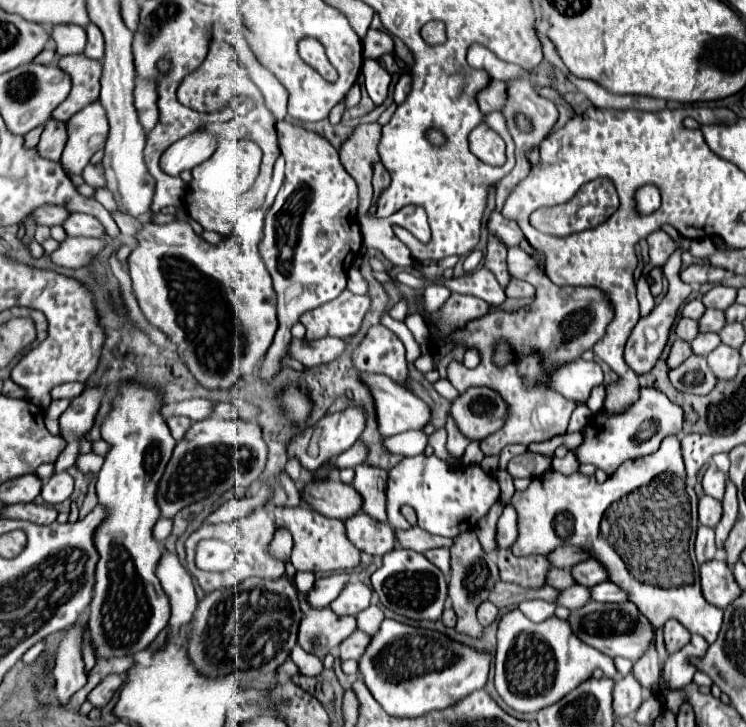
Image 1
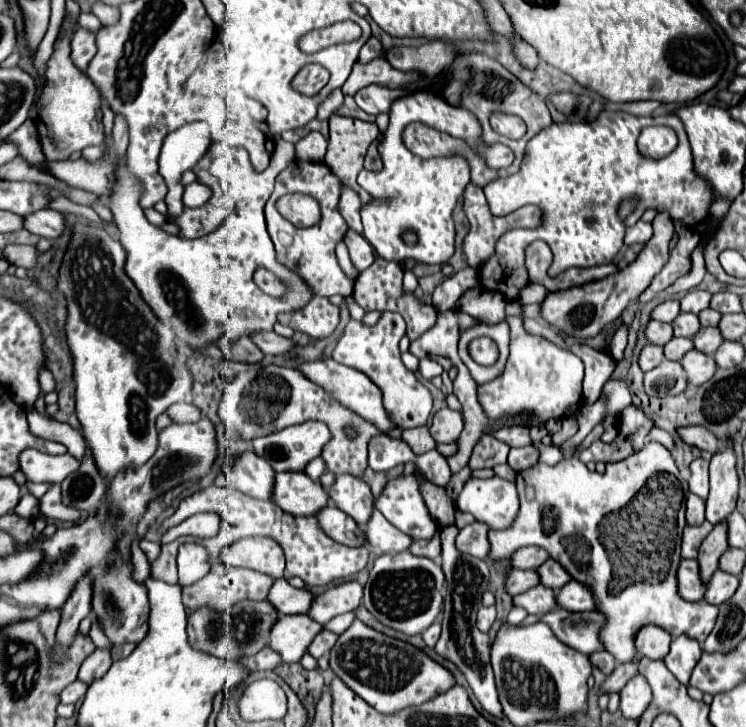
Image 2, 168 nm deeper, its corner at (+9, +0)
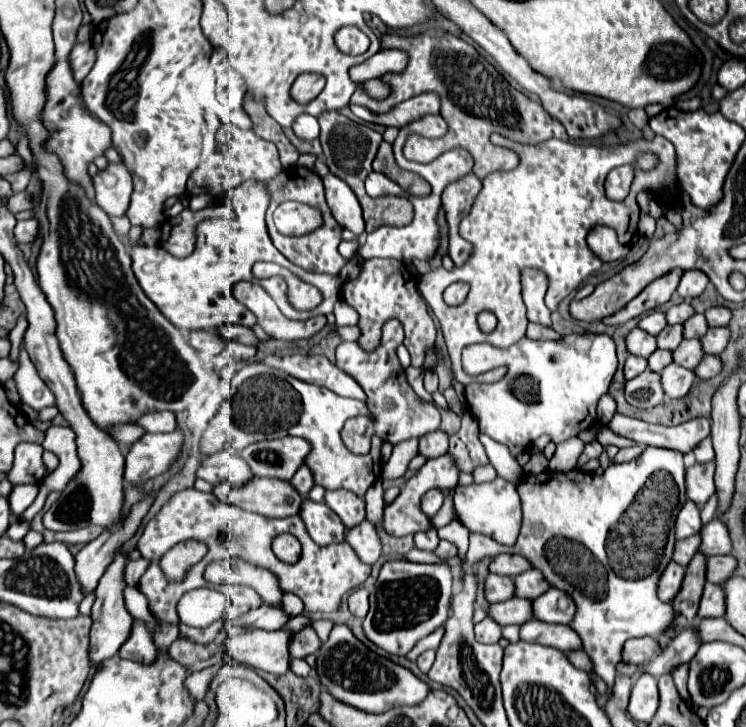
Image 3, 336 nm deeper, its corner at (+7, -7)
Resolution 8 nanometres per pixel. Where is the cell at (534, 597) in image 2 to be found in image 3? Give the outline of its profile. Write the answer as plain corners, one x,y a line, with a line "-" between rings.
509,598
499,604
491,604
489,616
497,620
497,624
507,626
507,624
525,624
533,618
533,604
531,600
525,598

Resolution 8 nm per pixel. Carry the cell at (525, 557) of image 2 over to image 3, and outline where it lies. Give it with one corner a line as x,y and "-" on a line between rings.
501,554
497,558
493,558
489,570
493,574
501,574
501,576
519,576
521,572
527,572
531,566
529,560
525,560
519,554

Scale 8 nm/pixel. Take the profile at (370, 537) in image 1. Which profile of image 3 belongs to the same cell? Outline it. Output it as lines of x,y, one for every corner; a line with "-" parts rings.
305,500
299,514
309,530
309,536
319,544
337,544
345,542
345,526
335,512
329,512
327,504
317,504
313,500

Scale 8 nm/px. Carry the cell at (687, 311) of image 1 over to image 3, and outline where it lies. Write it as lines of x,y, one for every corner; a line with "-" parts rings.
655,310
655,312
649,312
645,318
641,318
641,322
639,322
639,328
643,328
645,332
649,332
649,334
659,334
663,328
667,326
667,318
665,318
665,314
661,312
661,310

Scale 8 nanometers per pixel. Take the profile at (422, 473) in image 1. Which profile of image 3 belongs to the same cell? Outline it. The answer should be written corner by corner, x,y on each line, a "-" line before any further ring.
495,478
493,482
483,482
483,484
457,486
457,490
455,490
455,512
457,512
459,520
471,532
491,536
499,544
511,546
519,536
521,500
519,500
519,494
517,494
517,486
503,480
503,478

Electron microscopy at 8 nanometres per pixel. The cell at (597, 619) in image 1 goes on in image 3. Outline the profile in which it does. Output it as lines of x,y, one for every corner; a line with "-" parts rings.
541,620
525,622
525,626
521,626
521,640
549,644
553,648
559,648
565,654
583,648
581,638
577,636
577,632
573,632
571,626
567,626
567,624
547,624
547,622
541,622

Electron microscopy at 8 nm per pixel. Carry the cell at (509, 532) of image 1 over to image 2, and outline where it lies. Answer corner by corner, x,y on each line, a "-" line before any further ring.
475,521
475,523
459,529
459,535
455,539
455,547
461,553
467,553
467,555
473,555
479,559
487,559
487,551
489,551
487,531
489,531
487,525

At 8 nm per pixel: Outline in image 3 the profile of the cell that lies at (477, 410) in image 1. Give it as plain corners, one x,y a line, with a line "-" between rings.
435,430
419,438
419,454
423,454
425,458
443,456
447,448
449,448
449,436
443,430

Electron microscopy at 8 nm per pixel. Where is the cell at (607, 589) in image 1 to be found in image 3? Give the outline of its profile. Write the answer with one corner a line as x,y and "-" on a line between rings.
557,588
547,590
539,598
533,600
533,618
551,622
551,624
569,624
577,612
573,598
567,592

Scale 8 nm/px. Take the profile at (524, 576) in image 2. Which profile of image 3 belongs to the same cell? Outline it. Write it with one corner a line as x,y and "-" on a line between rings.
489,574
485,580
485,598
495,604
495,602
505,602
515,596
515,582
509,576
499,576
499,574

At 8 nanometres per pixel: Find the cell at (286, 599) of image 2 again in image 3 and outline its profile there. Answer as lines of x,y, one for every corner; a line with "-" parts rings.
263,604
243,616
239,616
237,620
231,620
223,626
223,632
231,634
237,632
237,626
241,628
263,628
263,630
279,630
285,628
285,624
291,620
291,616
281,608
281,606
273,606
273,604

